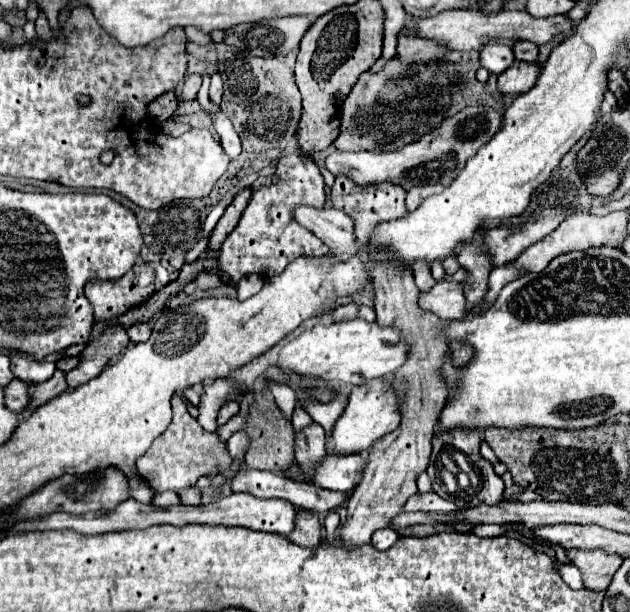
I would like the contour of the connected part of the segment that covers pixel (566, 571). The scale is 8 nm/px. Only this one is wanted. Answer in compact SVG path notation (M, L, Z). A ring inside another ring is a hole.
M557 564L563 580L573 588L573 590L583 590L583 578L579 576L579 568L575 568L573 564Z

